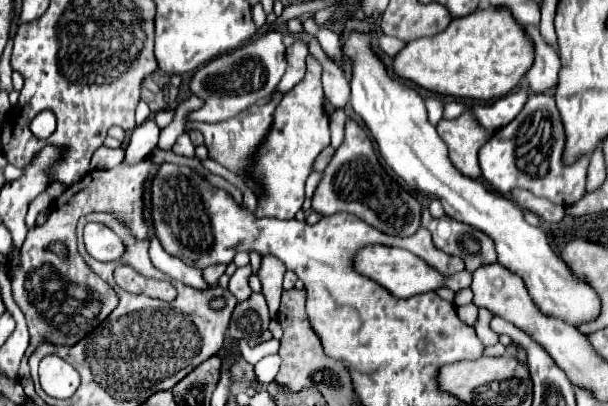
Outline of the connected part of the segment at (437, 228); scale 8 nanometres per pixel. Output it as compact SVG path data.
M427 207L423 209L421 225L431 229L433 243L437 249L461 257L469 271L475 271L479 265L497 261L493 241L475 227L449 219L447 215L435 219L431 217Z

